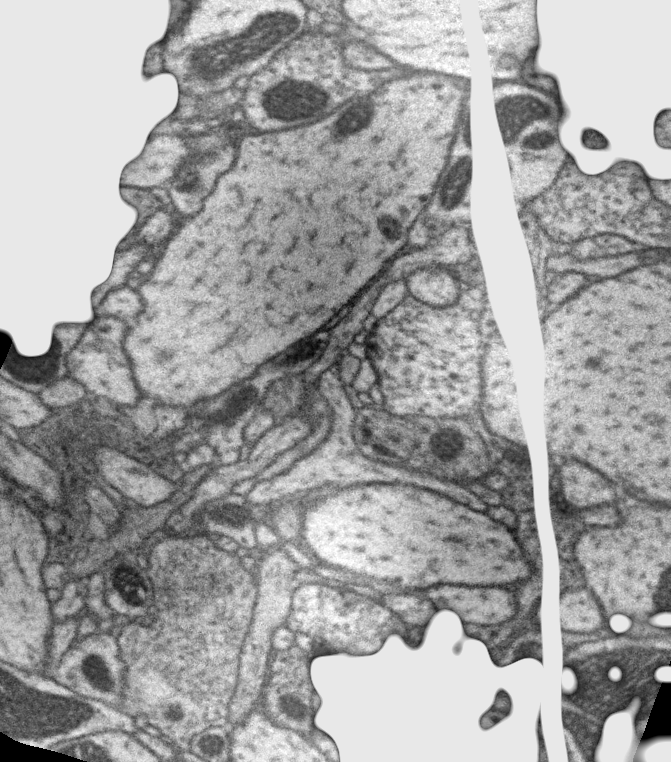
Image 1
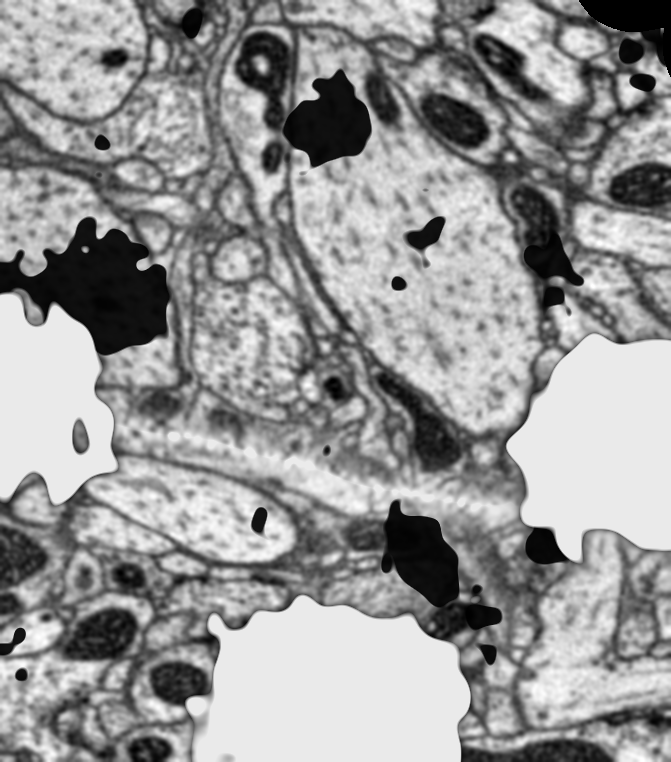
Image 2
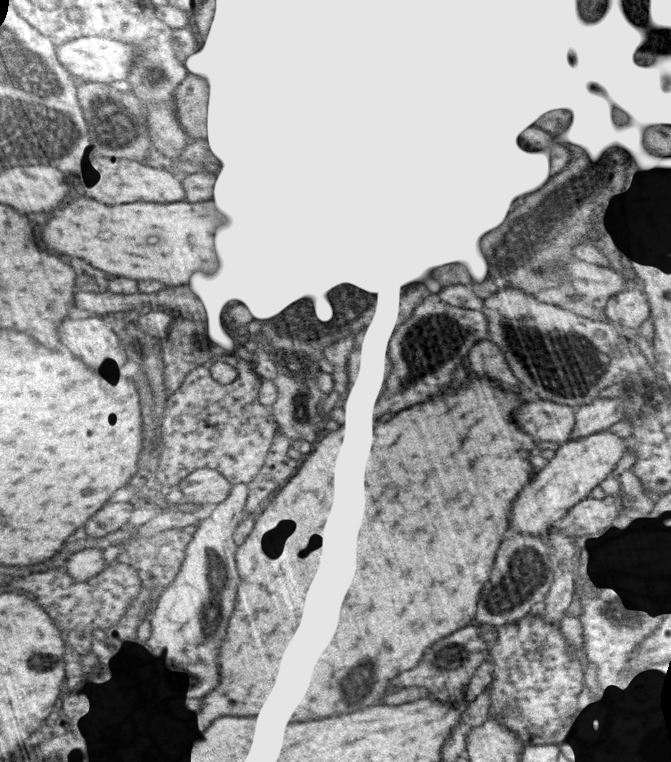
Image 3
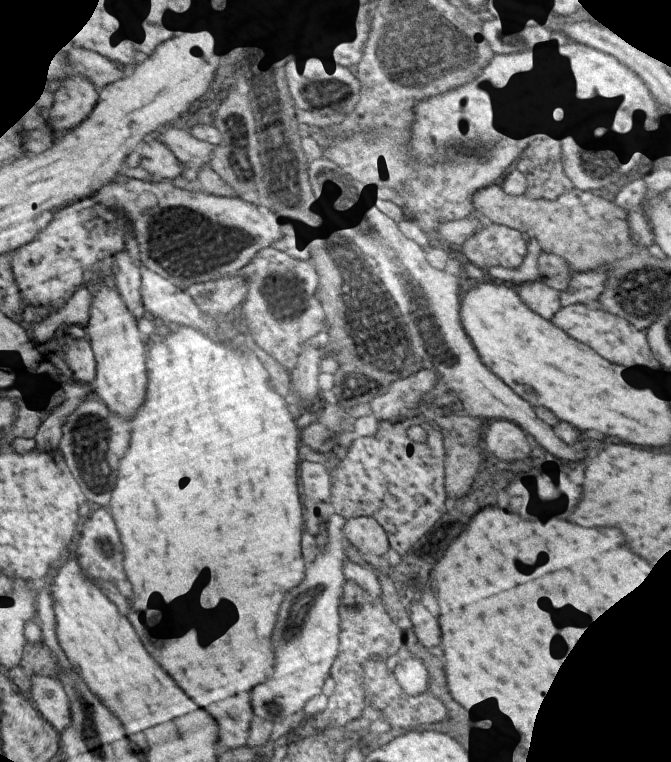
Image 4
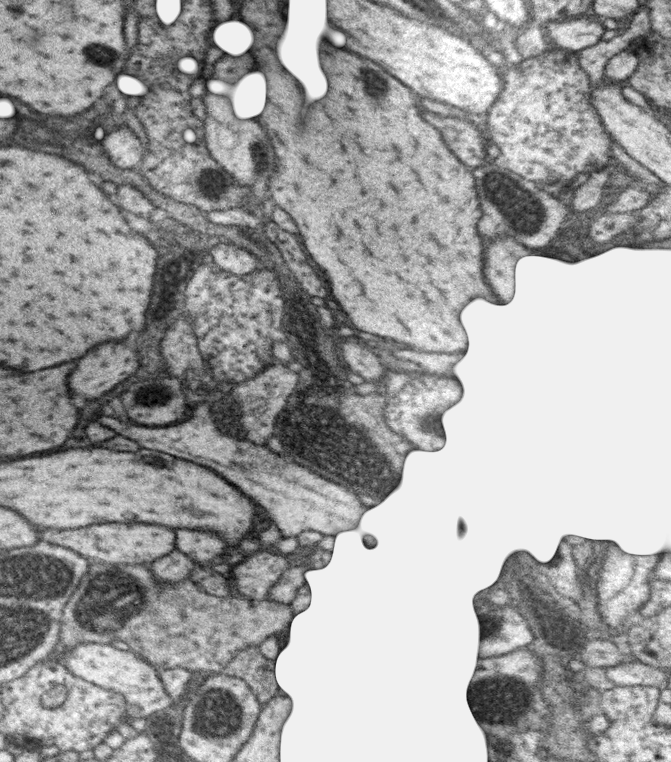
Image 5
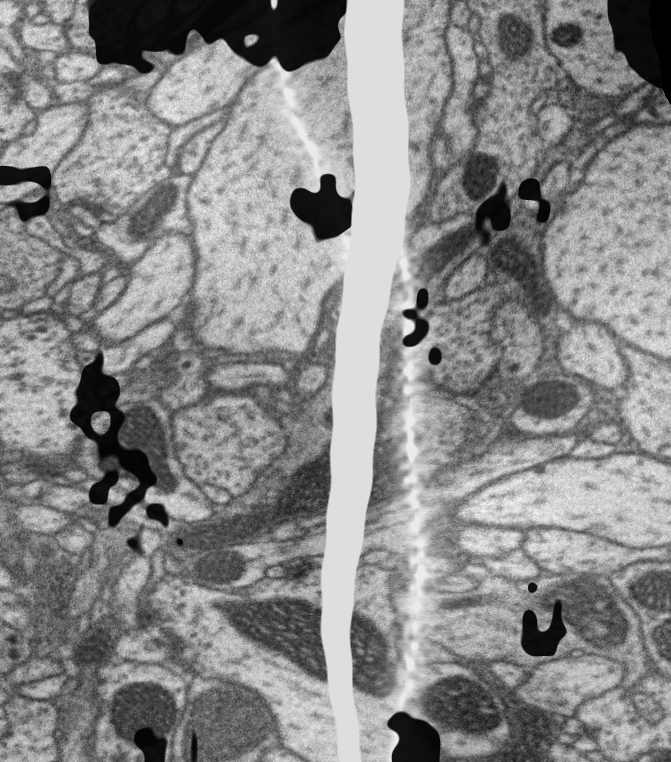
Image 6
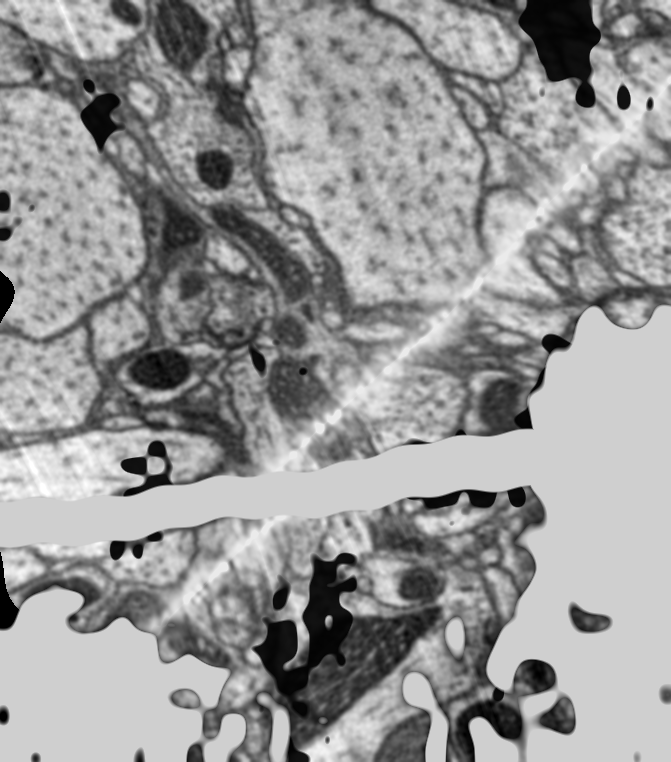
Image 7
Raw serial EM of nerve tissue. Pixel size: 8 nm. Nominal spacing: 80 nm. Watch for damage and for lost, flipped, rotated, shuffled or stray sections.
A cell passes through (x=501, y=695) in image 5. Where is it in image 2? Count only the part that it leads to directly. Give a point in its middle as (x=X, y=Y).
(x=468, y=660)

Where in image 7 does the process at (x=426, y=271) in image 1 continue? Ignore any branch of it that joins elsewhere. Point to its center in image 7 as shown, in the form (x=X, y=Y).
(x=225, y=255)

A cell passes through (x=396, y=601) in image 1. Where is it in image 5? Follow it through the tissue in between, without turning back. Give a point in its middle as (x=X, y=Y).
(x=203, y=547)

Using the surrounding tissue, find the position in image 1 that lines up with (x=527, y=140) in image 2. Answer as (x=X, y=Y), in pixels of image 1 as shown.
(x=230, y=93)

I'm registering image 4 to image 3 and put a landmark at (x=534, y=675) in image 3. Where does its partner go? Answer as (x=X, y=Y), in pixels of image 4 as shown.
(x=24, y=512)

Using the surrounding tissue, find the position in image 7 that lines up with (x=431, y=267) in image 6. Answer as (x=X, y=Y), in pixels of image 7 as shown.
(x=259, y=242)

